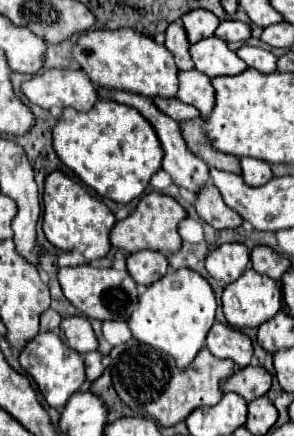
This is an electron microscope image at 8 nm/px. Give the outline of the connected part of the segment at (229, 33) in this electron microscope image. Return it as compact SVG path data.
M226 20L226 22L220 22L214 36L224 40L224 42L244 42L250 38L250 26L244 22Z

